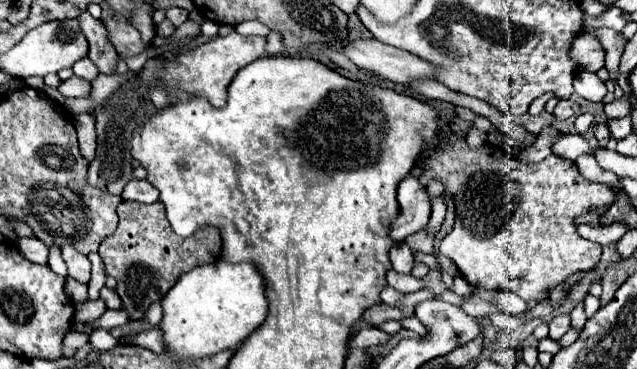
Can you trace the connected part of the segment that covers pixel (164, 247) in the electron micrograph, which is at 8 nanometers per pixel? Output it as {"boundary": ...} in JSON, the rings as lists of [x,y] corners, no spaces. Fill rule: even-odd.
{"boundary":[[[123,200],[117,206],[119,226],[115,234],[107,236],[99,246],[99,256],[109,276],[117,280],[117,294],[123,300],[123,308],[129,320],[141,320],[147,308],[161,300],[167,290],[177,282],[181,272],[189,272],[193,266],[215,262],[221,256],[221,234],[215,226],[203,226],[193,236],[181,238],[173,232],[165,206],[161,202],[141,204]]]}

